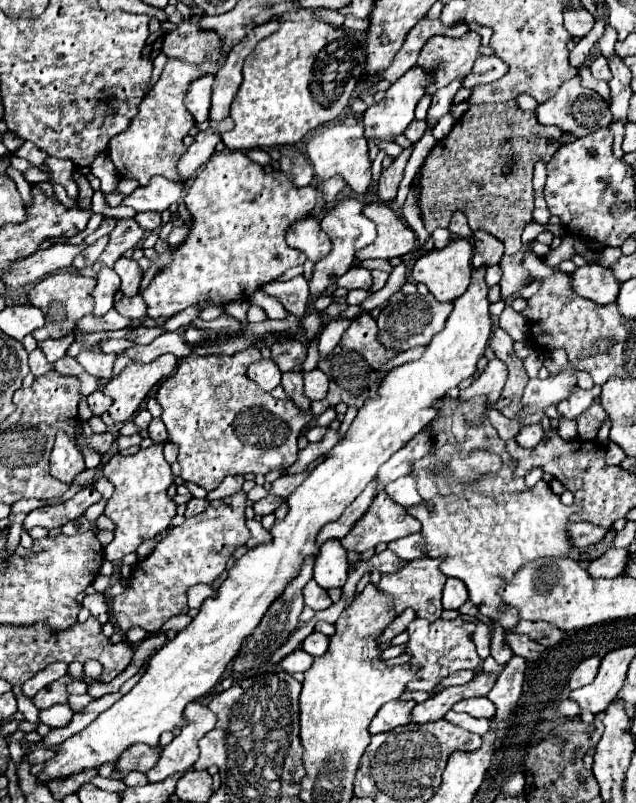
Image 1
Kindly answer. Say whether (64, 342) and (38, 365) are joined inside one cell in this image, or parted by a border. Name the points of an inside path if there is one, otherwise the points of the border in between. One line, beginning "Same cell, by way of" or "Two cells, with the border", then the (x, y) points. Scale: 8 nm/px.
Two cells, with the border (38, 348), (41, 349), (41, 351), (45, 354), (47, 361), (53, 364)

